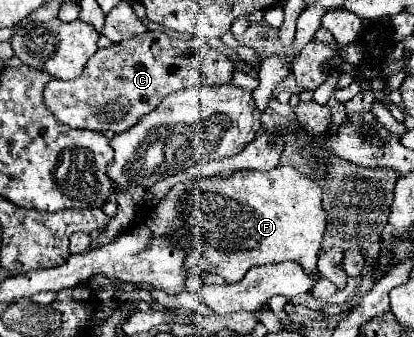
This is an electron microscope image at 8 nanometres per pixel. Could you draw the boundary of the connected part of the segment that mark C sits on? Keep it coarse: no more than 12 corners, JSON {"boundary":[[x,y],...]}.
{"boundary":[[160,30],[98,50],[44,100],[120,134],[178,90],[236,72],[220,39]]}

